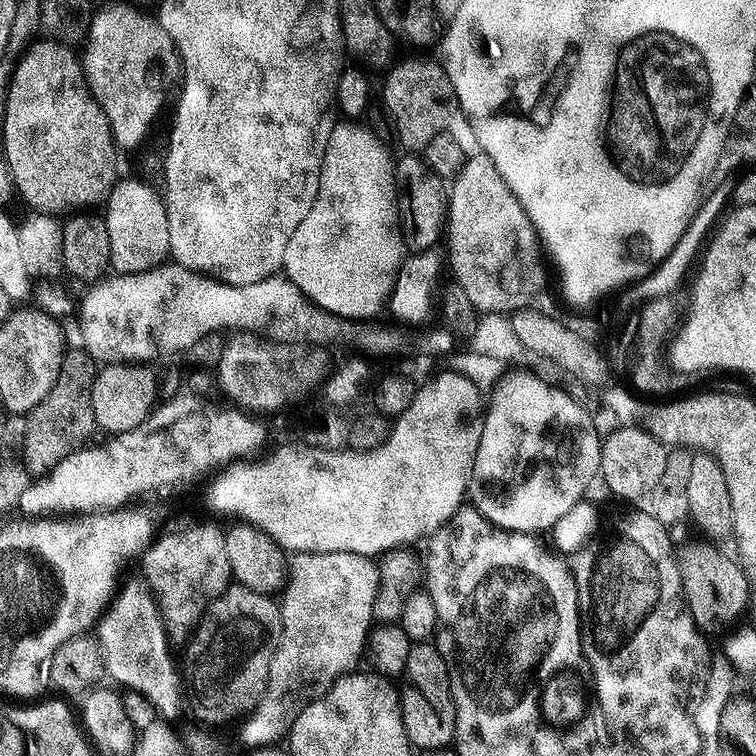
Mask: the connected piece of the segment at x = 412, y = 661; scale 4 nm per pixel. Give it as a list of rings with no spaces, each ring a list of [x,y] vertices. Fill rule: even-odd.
[[[413,643],[410,658],[406,658],[404,676],[408,680],[409,688],[408,692],[400,692],[400,709],[408,743],[413,749],[425,748],[428,752],[435,748],[444,748],[447,744],[449,747],[456,734],[456,702],[452,697],[448,667],[435,643]]]

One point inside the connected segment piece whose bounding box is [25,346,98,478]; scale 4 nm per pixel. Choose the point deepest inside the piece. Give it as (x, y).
(65, 421)

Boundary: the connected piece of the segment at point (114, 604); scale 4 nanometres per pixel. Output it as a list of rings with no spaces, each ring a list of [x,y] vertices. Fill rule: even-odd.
[[[143,578],[128,580],[112,596],[110,603],[103,609],[104,617],[100,620],[100,625],[95,625],[94,638],[100,643],[100,653],[104,656],[104,670],[107,679],[113,685],[119,686],[128,692],[136,692],[152,704],[156,709],[157,717],[165,721],[172,722],[182,708],[182,676],[172,665],[172,656],[168,653],[170,641],[167,632],[164,630],[164,619],[160,616],[160,607],[156,604],[156,595],[152,592],[148,581]]]

